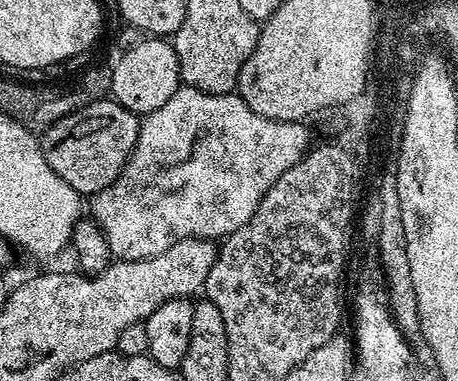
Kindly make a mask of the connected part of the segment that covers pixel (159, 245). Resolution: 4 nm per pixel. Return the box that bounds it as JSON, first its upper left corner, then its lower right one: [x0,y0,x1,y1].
[92,87,287,260]

